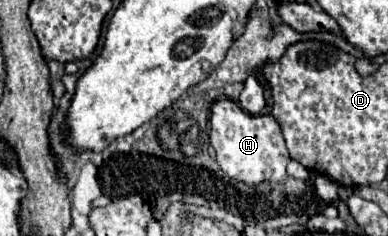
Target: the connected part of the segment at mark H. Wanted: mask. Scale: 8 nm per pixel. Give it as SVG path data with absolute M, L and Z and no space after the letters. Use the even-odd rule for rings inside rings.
M218 99L210 111L210 145L216 149L216 163L234 181L258 185L262 181L284 183L290 161L282 129L272 113L250 115L232 99Z

